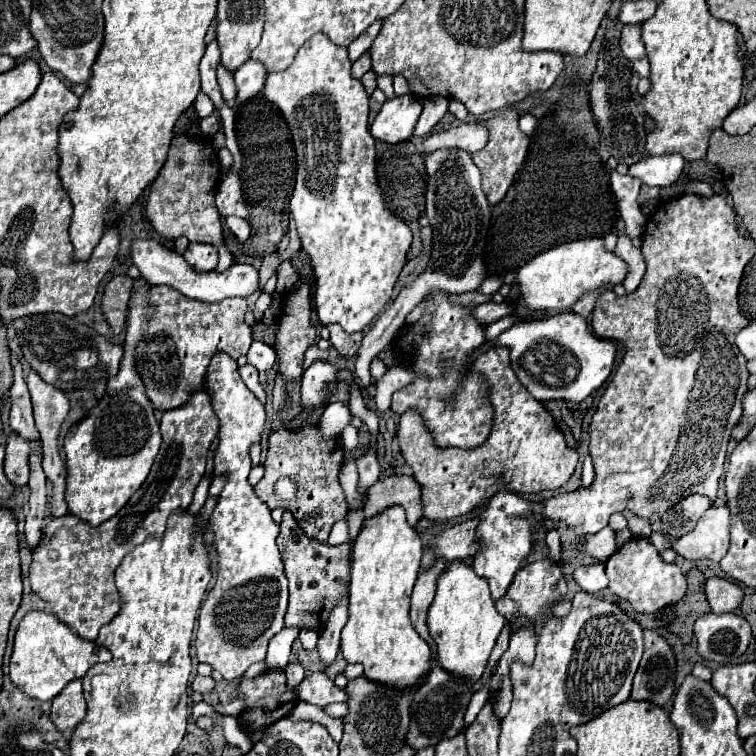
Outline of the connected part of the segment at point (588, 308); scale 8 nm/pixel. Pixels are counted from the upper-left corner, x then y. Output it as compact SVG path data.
M598 289L598 291L592 291L590 295L584 295L584 297L572 307L572 311L574 311L576 315L584 317L584 319L590 319L590 315L592 315L592 311L594 311L594 303L596 303L596 299L598 299L604 291L606 291L606 289Z

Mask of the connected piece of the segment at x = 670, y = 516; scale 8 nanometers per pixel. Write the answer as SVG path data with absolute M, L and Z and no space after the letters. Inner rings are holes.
M688 495L686 499L678 501L674 507L662 515L662 533L670 535L674 539L686 535L694 529L694 523L702 517L702 513L708 509L708 499L704 495Z

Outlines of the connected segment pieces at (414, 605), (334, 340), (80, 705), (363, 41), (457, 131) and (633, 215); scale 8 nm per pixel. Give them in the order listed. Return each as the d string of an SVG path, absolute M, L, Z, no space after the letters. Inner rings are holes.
M438 559L438 561L434 561L434 565L430 569L422 571L420 577L418 577L418 581L416 581L416 585L414 585L412 603L410 603L410 619L412 619L412 625L430 643L432 657L436 655L436 647L434 647L434 641L430 641L430 635L428 635L426 613L428 613L428 607L432 605L432 599L434 599L434 593L436 593L436 579L444 573L446 567L448 567L448 561Z
M332 323L332 325L326 325L328 331L330 331L330 343L338 349L338 353L342 357L356 357L356 351L360 347L360 341L362 341L362 333L346 333L340 325Z
M76 679L56 699L52 699L52 723L60 733L74 729L86 715L86 701L82 683Z
M384 19L375 21L348 46L348 56L353 63L372 45L384 23Z
M476 119L476 121L460 123L458 127L452 127L448 131L428 135L424 139L424 147L426 147L424 155L430 155L430 151L442 149L442 147L454 147L454 149L464 149L474 153L474 151L480 151L486 143L488 143L486 123Z
M616 171L610 173L610 187L616 195L618 201L618 209L620 215L626 223L626 235L630 239L640 237L646 225L646 219L640 213L640 205L638 205L638 191L640 191L642 181L638 177L630 177L630 175L618 175Z

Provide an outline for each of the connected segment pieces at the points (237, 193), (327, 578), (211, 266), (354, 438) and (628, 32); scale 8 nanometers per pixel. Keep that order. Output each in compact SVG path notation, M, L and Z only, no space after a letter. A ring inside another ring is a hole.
M228 171L224 181L218 187L216 193L216 205L218 211L228 211L230 215L238 215L250 221L250 213L248 213L248 205L242 197L242 189L240 189L240 175Z
M286 509L282 523L282 531L278 535L278 547L284 559L284 571L290 581L290 601L286 611L286 627L302 627L320 631L322 623L326 623L334 603L342 597L348 587L350 577L350 543L342 543L338 547L328 547L326 543L316 543L314 539L306 537L304 531L298 527L292 513Z
M190 243L190 247L184 251L182 257L190 267L194 267L196 273L214 271L218 263L218 253L214 251L214 247L202 245L202 243Z
M352 425L344 427L344 431L342 431L342 443L344 443L344 449L348 449L348 451L356 451L356 449L360 447L358 429L352 427Z
M626 25L622 31L622 39L620 39L620 47L622 53L632 61L632 59L640 59L646 55L642 37L640 37L640 25Z

